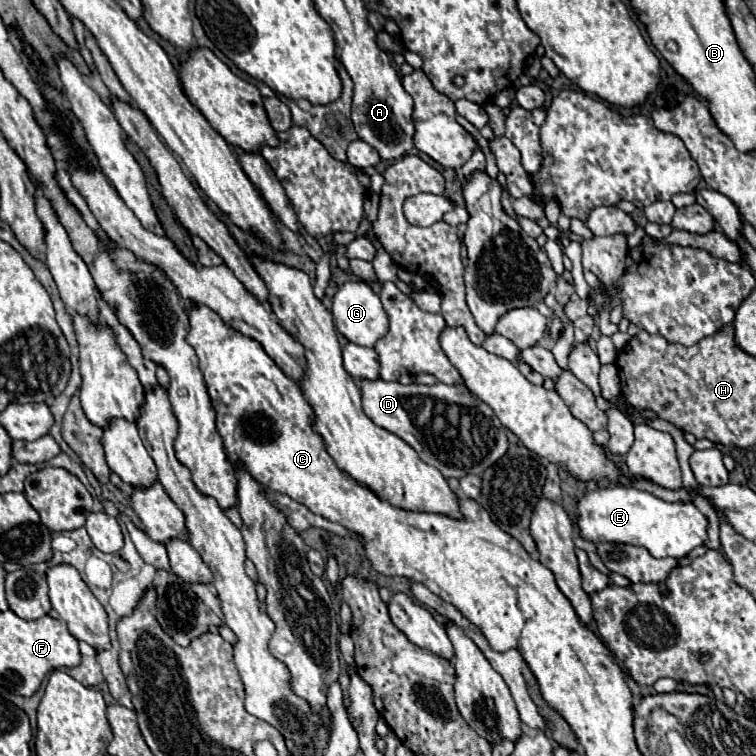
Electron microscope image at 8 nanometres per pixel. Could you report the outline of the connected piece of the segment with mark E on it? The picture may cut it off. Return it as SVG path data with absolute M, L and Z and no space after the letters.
M606 487L586 493L578 501L578 525L582 537L600 543L630 543L646 547L654 557L684 557L708 539L708 519L690 503L668 503L634 487Z

